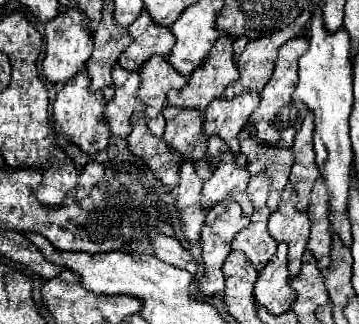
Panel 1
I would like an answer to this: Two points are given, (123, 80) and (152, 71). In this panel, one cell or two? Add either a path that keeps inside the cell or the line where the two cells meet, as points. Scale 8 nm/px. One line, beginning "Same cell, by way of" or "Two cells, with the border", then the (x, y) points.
Two cells, with the border (139, 71), (140, 88), (138, 89), (137, 96), (138, 99), (145, 105), (145, 109), (143, 110), (143, 112)

